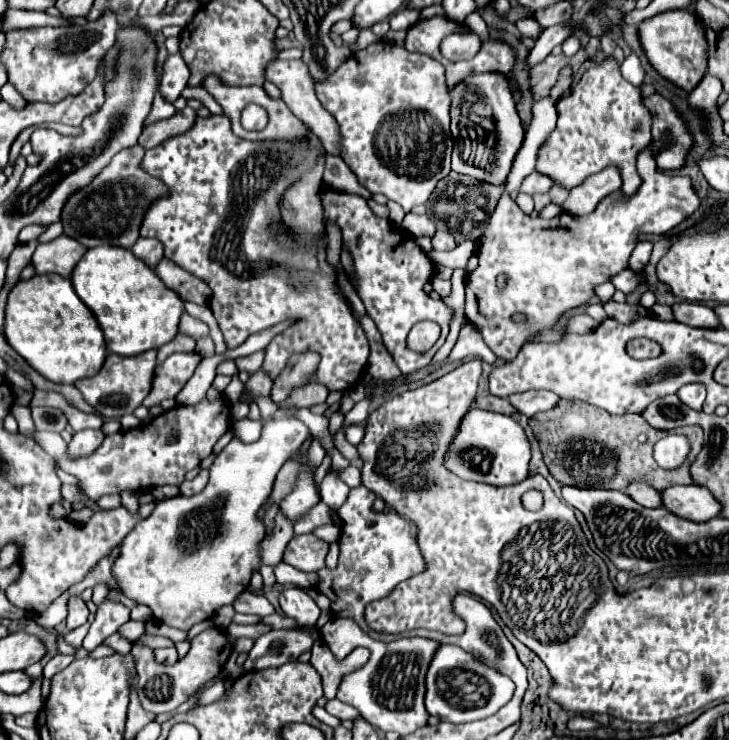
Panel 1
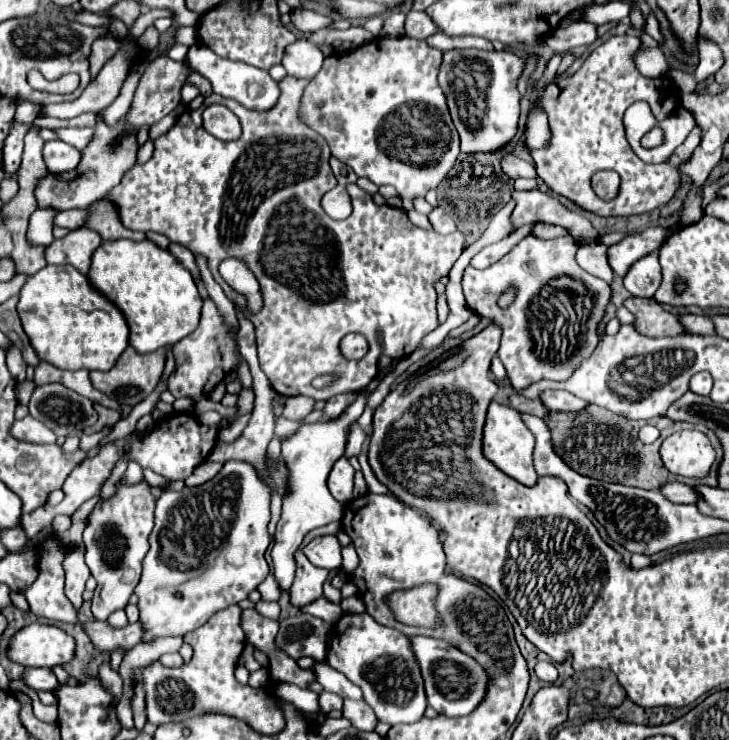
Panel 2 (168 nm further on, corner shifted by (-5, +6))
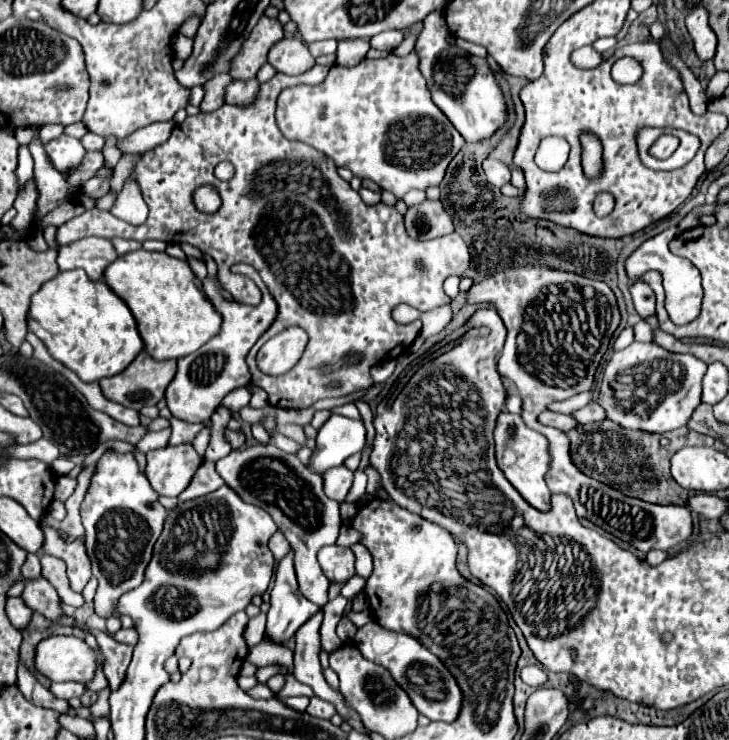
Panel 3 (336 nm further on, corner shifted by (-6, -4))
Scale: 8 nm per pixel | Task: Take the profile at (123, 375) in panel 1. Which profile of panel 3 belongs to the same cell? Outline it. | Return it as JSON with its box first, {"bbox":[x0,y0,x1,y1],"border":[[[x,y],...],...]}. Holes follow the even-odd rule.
{"bbox":[99,352,177,410],"border":[[[139,352],[137,358],[123,372],[119,372],[113,378],[99,380],[99,386],[101,386],[101,392],[107,400],[113,400],[125,408],[141,410],[145,406],[155,406],[163,398],[167,384],[175,376],[175,368],[177,368],[175,360],[161,360],[159,362],[159,360],[153,360],[147,352]]]}

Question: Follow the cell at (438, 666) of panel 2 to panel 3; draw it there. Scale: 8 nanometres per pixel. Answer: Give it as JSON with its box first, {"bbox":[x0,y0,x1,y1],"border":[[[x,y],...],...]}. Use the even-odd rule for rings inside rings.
{"bbox":[355,622,463,722],"border":[[[367,622],[363,628],[357,630],[355,644],[367,660],[385,666],[393,674],[397,684],[401,684],[401,688],[409,692],[409,698],[423,716],[427,716],[429,720],[443,722],[457,720],[463,704],[463,692],[449,668],[441,660],[437,660],[437,656],[431,654],[419,640],[407,634],[385,630],[377,622]]]}

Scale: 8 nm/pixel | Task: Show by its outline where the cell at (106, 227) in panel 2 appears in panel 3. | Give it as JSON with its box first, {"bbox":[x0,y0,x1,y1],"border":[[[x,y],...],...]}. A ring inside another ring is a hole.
{"bbox":[111,238,141,256],"border":[[[113,238],[113,240],[111,240],[111,244],[115,246],[115,250],[117,250],[117,254],[119,254],[119,256],[141,248],[141,242],[137,242],[137,240],[125,240],[125,238]]]}

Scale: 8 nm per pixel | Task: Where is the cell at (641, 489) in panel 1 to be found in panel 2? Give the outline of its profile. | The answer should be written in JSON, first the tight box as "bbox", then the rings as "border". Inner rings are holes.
{"bbox":[660,482,698,504],"border":[[[670,482],[670,484],[664,484],[660,488],[660,492],[672,500],[672,502],[678,502],[678,504],[696,504],[698,502],[698,492],[688,486],[688,484],[682,484],[682,482]]]}

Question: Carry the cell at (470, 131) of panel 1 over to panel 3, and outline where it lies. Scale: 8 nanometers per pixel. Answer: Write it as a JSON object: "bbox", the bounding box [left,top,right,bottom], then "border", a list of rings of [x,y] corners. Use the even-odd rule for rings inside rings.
{"bbox":[415,12,507,144],"border":[[[431,12],[423,20],[423,30],[415,46],[415,50],[421,56],[421,72],[433,94],[433,102],[449,118],[449,122],[465,138],[465,142],[475,144],[485,138],[491,138],[499,128],[505,126],[507,102],[487,60],[471,56],[457,46],[449,46],[445,38],[447,38],[447,24],[443,14]]]}

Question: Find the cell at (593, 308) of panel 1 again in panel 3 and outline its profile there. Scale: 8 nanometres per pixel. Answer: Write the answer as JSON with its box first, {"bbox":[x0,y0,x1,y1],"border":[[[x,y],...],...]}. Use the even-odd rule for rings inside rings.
{"bbox":[633,322,653,342],"border":[[[637,322],[635,326],[633,326],[633,330],[635,330],[635,340],[637,342],[651,342],[653,340],[653,332],[651,332],[651,326],[647,324],[647,322]]]}

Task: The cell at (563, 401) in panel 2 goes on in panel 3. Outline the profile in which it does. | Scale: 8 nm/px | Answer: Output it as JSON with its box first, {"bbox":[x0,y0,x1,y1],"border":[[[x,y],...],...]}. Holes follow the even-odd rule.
{"bbox":[571,402,605,424],"border":[[[591,402],[591,404],[587,404],[585,408],[575,410],[571,416],[577,420],[577,424],[589,424],[589,422],[599,422],[599,420],[603,420],[603,418],[605,418],[605,410],[603,410],[599,404]]]}

